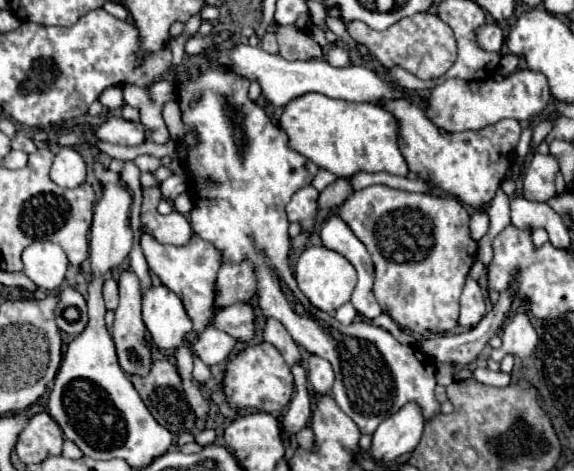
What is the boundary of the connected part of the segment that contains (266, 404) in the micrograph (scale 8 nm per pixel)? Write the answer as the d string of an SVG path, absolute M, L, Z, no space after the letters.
M271 343L247 345L225 369L225 397L231 407L237 409L259 409L265 413L281 413L293 397L293 375L281 353Z

